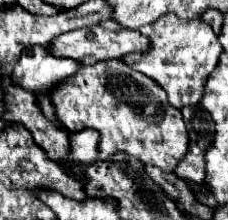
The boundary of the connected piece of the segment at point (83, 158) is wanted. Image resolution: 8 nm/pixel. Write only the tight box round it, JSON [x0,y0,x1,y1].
[69,128,99,164]

